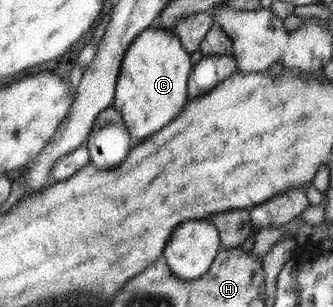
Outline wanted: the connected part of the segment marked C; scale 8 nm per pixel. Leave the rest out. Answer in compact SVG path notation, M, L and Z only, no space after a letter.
M149 27L144 30L127 49L123 57L118 83L115 87L115 102L113 107L121 113L126 127L131 135L132 147L143 143L152 134L158 133L168 123L172 122L185 109L189 99L188 81L192 67L191 52L183 46L182 40L173 31L164 28Z

